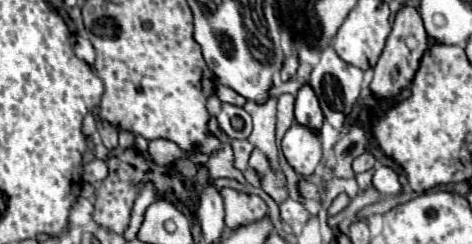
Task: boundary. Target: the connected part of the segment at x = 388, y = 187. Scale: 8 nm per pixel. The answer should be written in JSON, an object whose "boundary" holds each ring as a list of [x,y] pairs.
{"boundary":[[[379,166],[373,174],[373,180],[371,180],[371,186],[383,194],[383,196],[393,196],[401,190],[401,182],[399,182],[399,176],[387,168],[387,166]]]}

